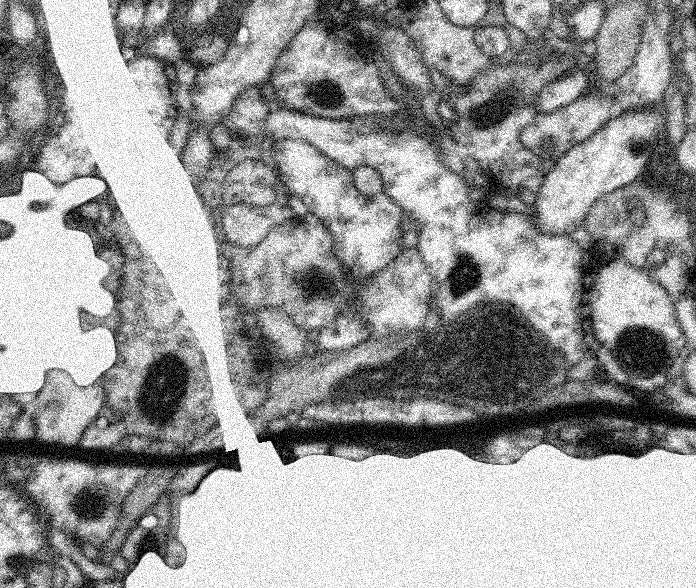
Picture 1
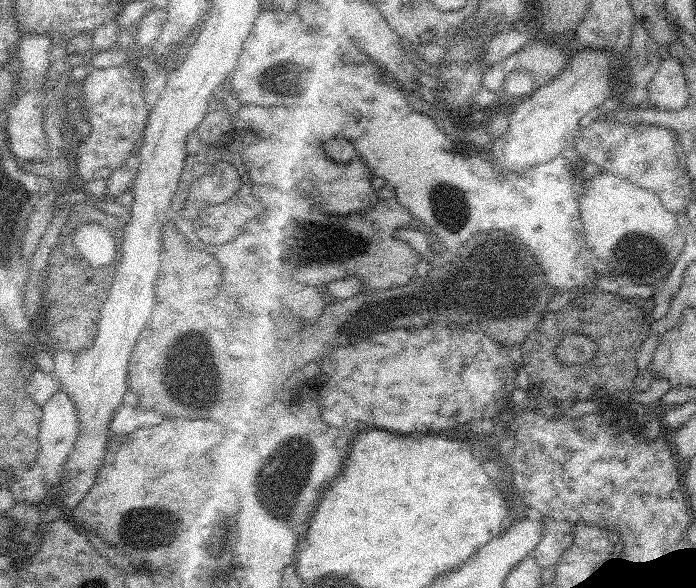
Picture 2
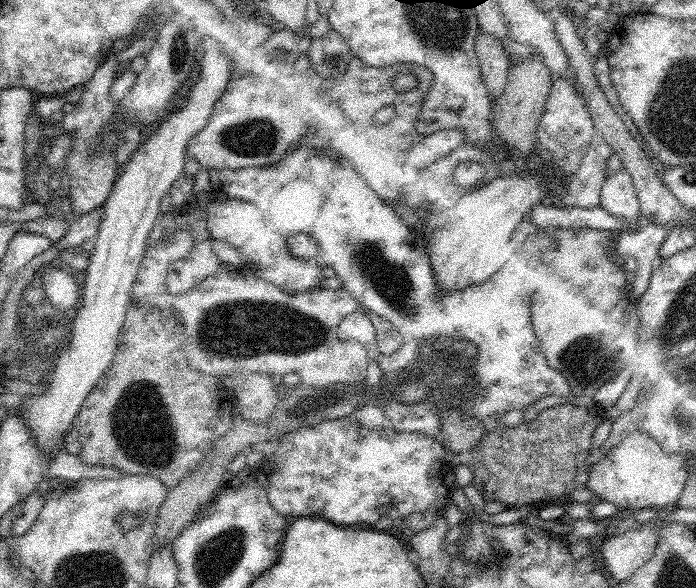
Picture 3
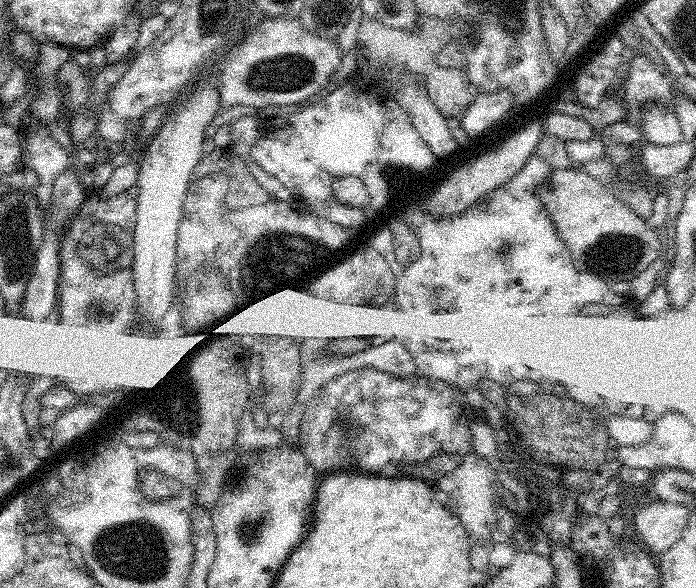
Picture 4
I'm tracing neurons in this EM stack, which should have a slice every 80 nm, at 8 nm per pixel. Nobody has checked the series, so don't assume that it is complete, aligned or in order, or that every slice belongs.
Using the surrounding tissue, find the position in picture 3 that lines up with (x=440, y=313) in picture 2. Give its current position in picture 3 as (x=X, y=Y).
(x=388, y=405)

